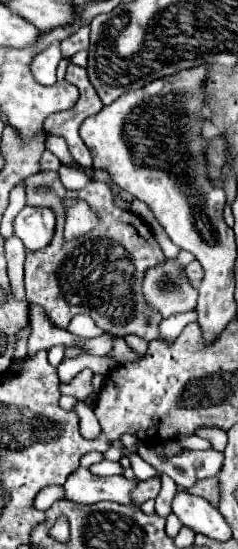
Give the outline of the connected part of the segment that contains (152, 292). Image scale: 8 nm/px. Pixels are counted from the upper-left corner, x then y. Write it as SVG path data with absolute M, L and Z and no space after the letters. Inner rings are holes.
M181 252L177 260L167 260L165 264L147 270L143 294L145 300L163 314L163 318L195 310L197 290L189 284L185 272L179 272L179 268L185 268L193 260L195 256L191 252Z

